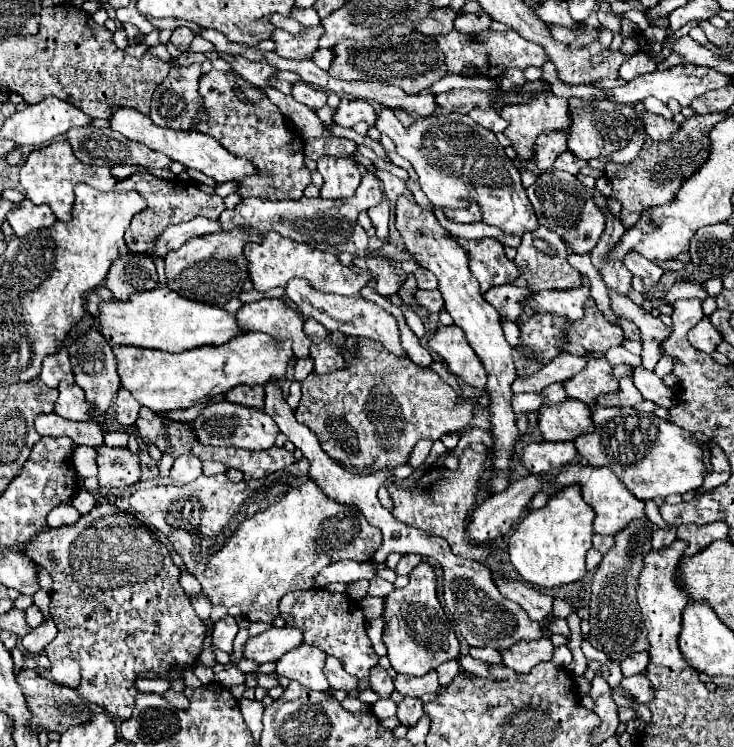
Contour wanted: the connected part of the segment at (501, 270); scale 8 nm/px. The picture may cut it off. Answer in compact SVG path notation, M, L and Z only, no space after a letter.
M496 238L484 240L460 240L456 242L468 252L470 256L470 270L472 276L480 282L482 294L500 284L508 284L518 278L518 268L512 260L506 258L504 246Z

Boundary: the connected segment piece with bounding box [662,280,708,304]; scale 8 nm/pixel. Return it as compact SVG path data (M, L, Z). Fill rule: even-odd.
M676 282L664 296L662 296L662 302L664 304L674 304L676 300L680 298L706 298L706 290L702 286L698 286L696 282Z

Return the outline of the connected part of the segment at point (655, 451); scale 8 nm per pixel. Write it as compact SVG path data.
M596 408L592 414L594 432L582 434L574 440L578 454L590 466L608 466L622 484L638 498L666 498L670 494L686 494L698 490L712 470L708 452L692 442L690 434L656 414L638 412L634 408Z

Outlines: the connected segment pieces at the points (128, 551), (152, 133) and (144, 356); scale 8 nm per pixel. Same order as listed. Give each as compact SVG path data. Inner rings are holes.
M96 504L88 514L80 516L76 524L66 524L34 536L26 554L38 566L46 568L52 578L50 614L58 634L44 652L50 660L70 656L82 666L82 682L76 692L84 700L126 720L132 716L134 700L138 696L138 690L134 688L138 674L150 670L164 676L170 666L182 670L200 656L206 626L178 584L180 570L172 564L170 552L160 542L158 534L146 528L134 514L122 512L114 504ZM50 552L54 554L54 560L48 558Z
M114 108L110 124L112 124L110 126L112 130L124 134L128 140L146 144L150 150L162 152L170 160L176 160L176 162L184 164L186 168L194 168L194 170L204 172L206 176L216 178L220 184L228 182L228 180L242 180L244 176L252 176L252 174L266 174L266 172L258 172L254 168L254 164L250 164L250 160L226 152L226 148L222 148L222 144L218 144L218 140L214 140L202 132L178 132L172 128L160 128L150 120L150 116L140 114L138 110L132 110L132 108Z
M246 332L228 344L222 346L202 346L194 350L186 350L180 354L170 354L170 352L158 352L158 350L148 350L148 348L134 348L134 346L118 346L112 348L116 354L118 362L118 376L122 380L122 386L146 408L154 412L166 412L166 410L178 410L178 408L190 408L200 402L204 402L210 396L226 394L230 388L246 384L246 386L264 386L270 380L282 380L286 378L288 364L294 360L292 352L292 340L276 340L268 334L262 332Z

